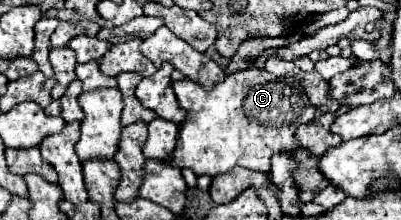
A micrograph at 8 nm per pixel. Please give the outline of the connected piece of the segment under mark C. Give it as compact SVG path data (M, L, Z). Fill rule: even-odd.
M260 68L234 72L224 82L206 88L190 78L172 82L178 104L188 112L180 124L176 148L170 164L176 168L190 168L196 176L218 176L234 166L248 170L270 172L270 158L274 154L292 154L296 146L296 130L312 122L314 106L304 88L292 76L274 76Z

